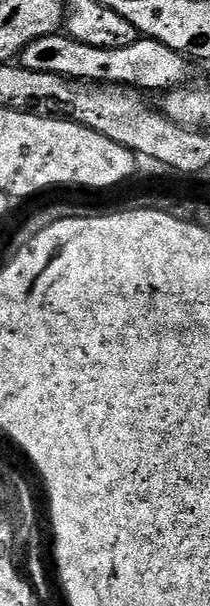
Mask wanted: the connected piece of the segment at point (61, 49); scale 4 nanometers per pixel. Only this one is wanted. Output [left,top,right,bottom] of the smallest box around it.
[19,32,190,92]

